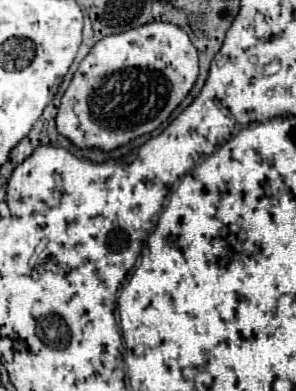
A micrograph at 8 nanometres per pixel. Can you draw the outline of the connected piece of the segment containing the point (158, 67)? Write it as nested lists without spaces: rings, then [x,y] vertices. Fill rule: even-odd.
[[[146,23],[126,33],[100,39],[74,73],[56,115],[56,129],[78,149],[114,151],[158,129],[182,103],[198,77],[198,53],[186,31],[172,23]]]

